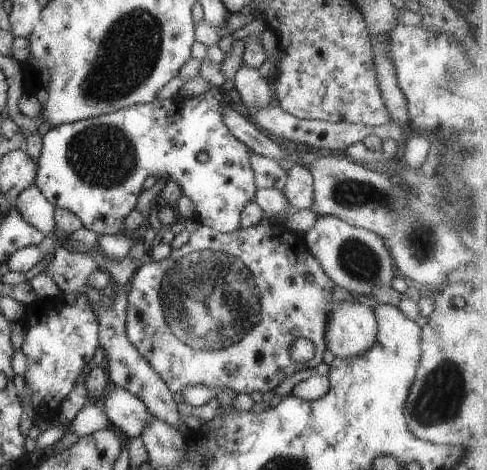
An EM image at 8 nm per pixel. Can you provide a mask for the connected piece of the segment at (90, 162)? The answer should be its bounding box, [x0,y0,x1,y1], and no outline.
[35,87,256,243]

